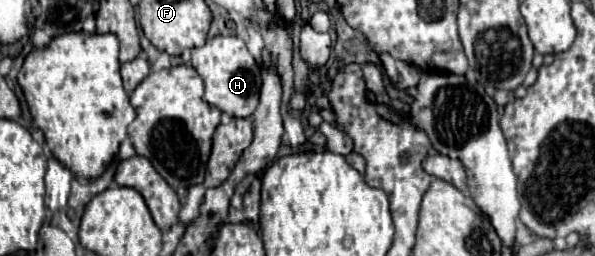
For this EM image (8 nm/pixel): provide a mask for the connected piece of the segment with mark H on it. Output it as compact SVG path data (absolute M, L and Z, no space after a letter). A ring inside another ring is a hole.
M213 37L203 47L191 49L193 67L205 81L203 99L231 117L251 117L259 103L261 69L239 37Z

